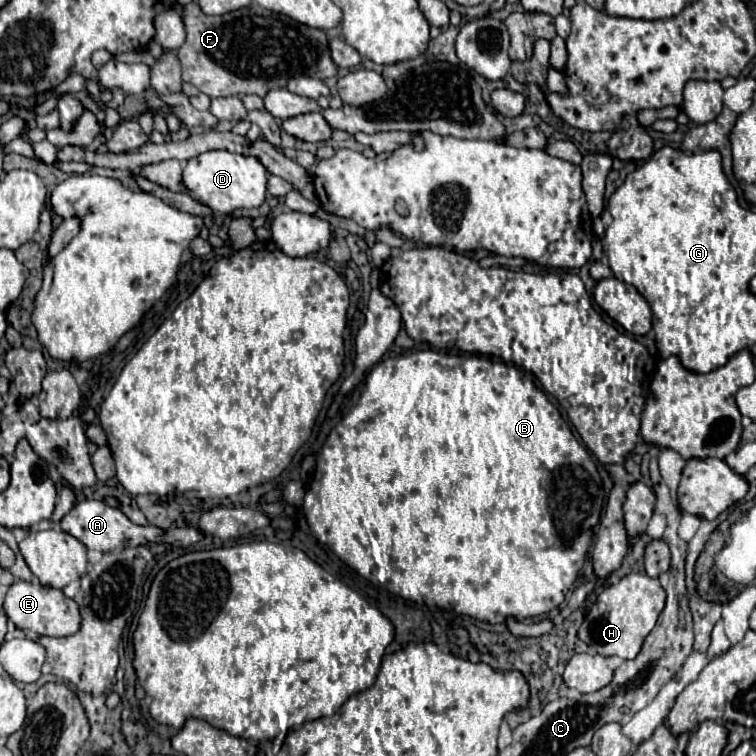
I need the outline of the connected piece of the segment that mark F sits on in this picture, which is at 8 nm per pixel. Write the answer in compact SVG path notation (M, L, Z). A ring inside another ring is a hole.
M196 1L184 5L186 43L178 49L182 79L196 85L208 97L260 95L280 89L298 73L310 77L334 77L336 63L330 57L322 29L302 25L286 15L250 5L228 15L206 15Z

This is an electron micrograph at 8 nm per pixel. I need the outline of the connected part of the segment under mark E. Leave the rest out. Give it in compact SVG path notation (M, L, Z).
M14 581L4 597L4 613L8 621L12 621L22 631L34 631L48 637L66 637L78 631L80 615L78 605L68 599L60 589L44 587L40 583L30 581Z

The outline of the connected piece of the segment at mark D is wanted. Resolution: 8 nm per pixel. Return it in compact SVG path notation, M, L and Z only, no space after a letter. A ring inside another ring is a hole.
M206 151L198 157L190 159L184 167L184 185L188 191L216 213L228 215L236 209L252 209L264 203L266 199L266 167L258 161L258 157L248 157L230 151Z

